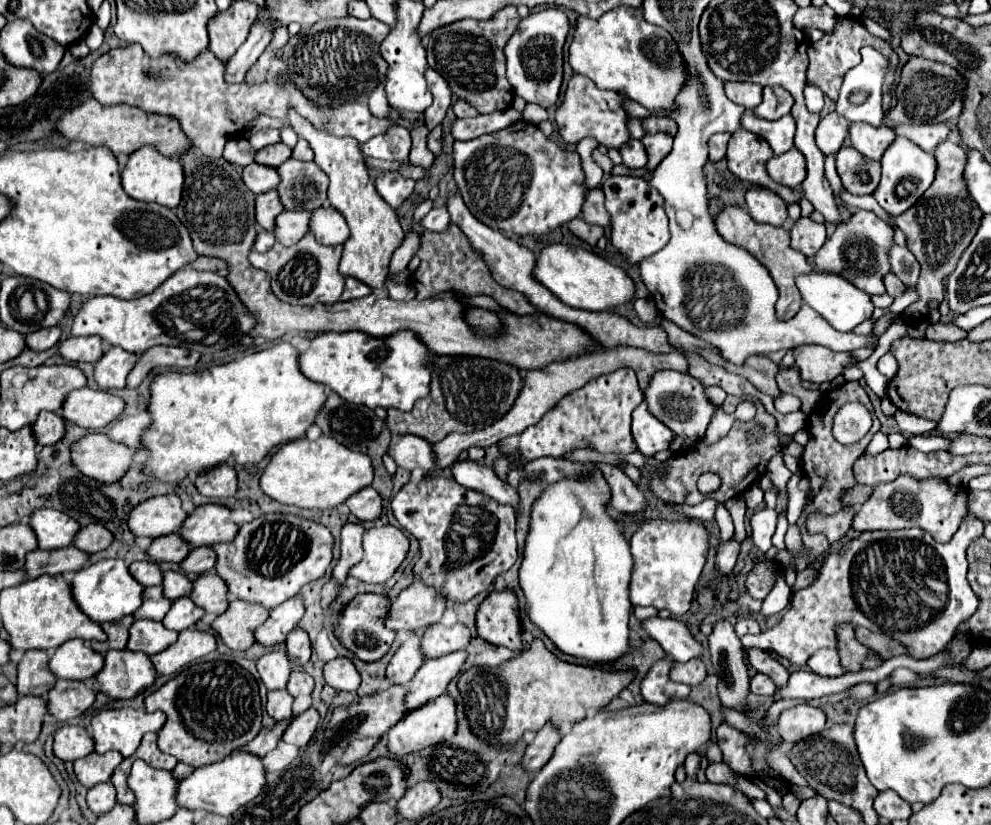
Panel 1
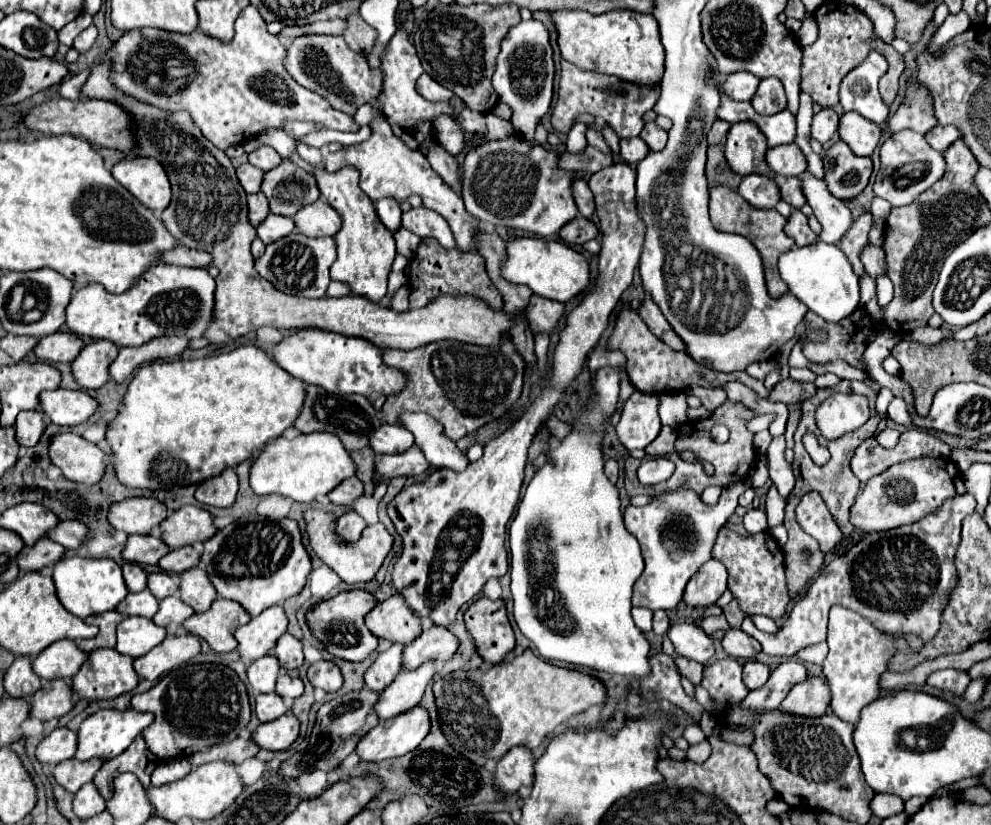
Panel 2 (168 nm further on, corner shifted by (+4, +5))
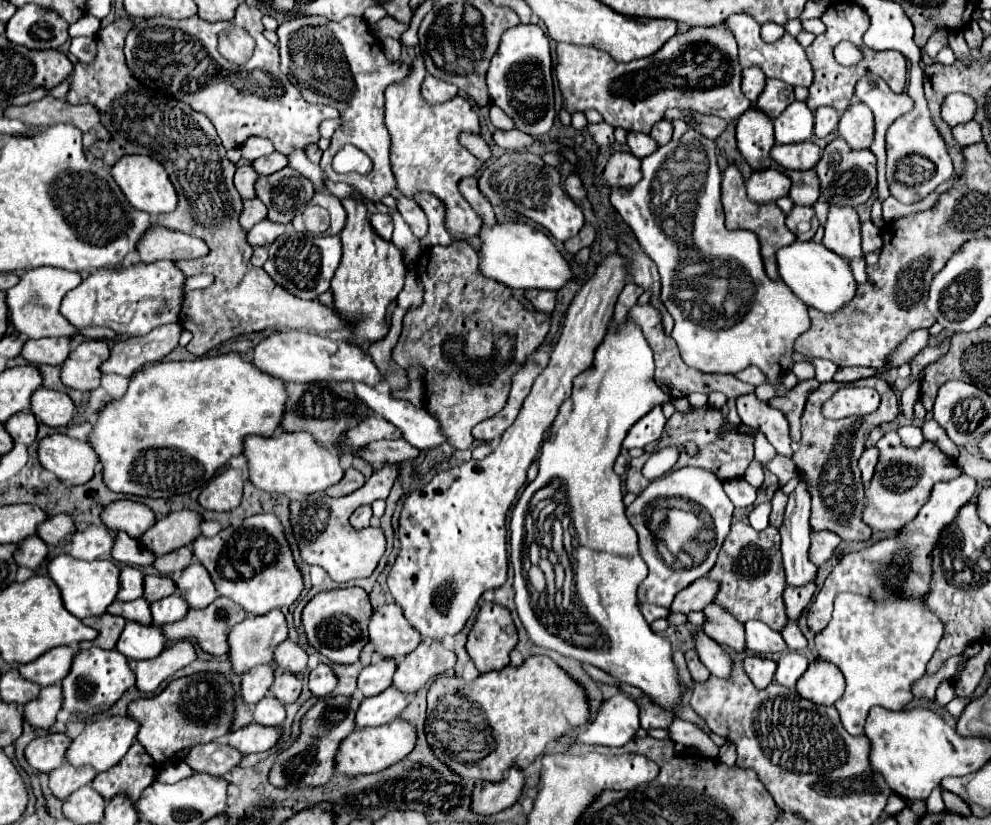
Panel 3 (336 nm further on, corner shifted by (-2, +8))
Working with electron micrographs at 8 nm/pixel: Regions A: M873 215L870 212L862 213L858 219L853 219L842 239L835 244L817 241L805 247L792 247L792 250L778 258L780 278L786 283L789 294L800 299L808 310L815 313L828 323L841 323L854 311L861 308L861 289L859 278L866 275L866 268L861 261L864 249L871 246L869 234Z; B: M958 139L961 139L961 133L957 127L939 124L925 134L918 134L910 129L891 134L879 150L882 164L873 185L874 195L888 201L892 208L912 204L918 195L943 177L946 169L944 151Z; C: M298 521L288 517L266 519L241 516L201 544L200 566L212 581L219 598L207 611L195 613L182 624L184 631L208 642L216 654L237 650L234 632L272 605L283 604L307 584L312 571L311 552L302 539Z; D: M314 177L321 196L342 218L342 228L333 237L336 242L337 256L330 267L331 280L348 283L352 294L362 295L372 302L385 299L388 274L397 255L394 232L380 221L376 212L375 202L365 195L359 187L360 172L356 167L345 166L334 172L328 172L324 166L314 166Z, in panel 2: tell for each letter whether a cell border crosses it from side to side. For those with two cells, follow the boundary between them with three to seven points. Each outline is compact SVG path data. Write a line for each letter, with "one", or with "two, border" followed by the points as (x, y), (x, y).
A: two, border (835, 244), (850, 263), (853, 273), (858, 278)
B: two, border (923, 134), (922, 136), (925, 140), (942, 154)
C: two, border (219, 597), (237, 601), (251, 617)
D: one

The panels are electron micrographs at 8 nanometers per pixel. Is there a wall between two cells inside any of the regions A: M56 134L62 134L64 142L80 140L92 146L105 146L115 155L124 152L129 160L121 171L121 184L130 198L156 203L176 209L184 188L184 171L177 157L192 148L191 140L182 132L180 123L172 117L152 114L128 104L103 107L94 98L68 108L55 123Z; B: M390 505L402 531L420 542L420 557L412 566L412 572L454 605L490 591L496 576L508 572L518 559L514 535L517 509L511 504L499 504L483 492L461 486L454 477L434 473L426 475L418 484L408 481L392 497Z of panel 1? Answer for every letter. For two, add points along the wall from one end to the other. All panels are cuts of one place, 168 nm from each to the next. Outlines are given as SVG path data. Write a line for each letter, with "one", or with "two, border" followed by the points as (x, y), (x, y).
A: two, border (129, 155), (143, 145), (152, 145), (163, 155), (175, 158)
B: one

